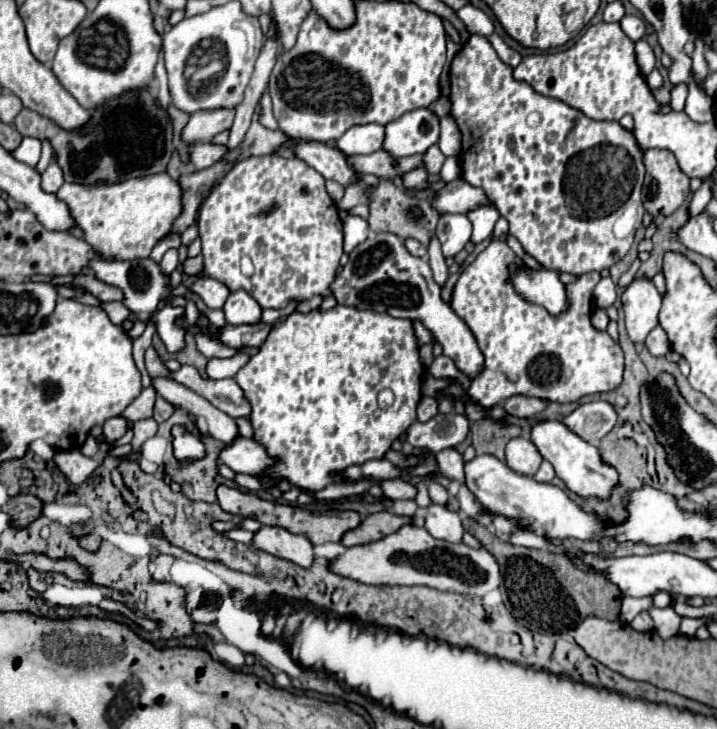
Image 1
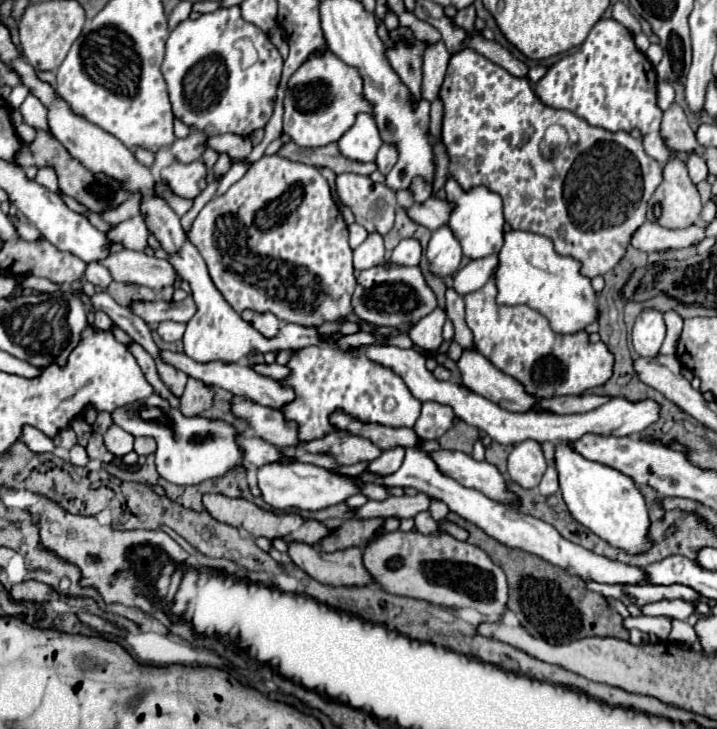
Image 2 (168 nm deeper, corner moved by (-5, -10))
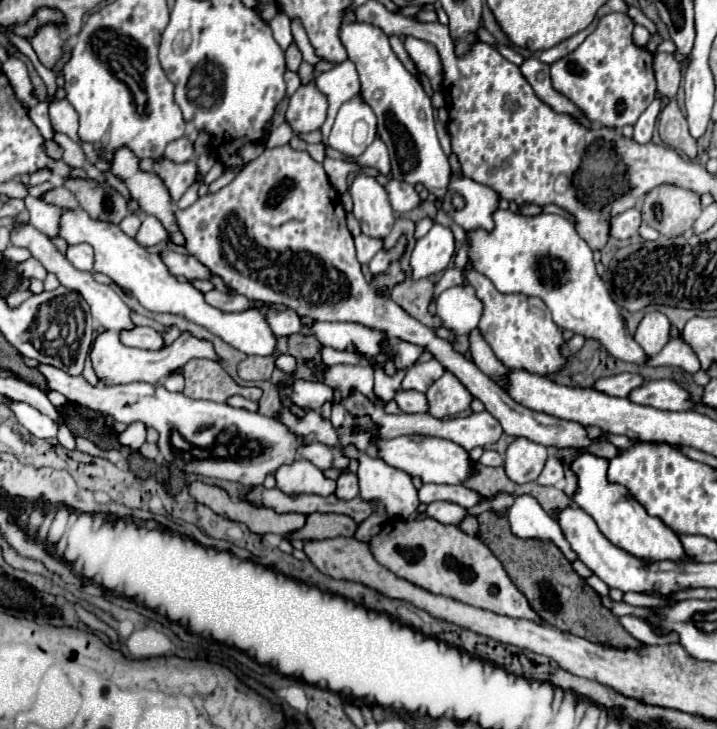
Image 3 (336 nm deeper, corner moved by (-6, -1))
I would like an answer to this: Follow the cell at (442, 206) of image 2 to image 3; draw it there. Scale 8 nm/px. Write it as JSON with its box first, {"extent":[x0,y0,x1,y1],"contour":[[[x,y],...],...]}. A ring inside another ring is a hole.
{"extent":[386,180,420,214],"contour":[[[390,180],[386,186],[386,192],[388,192],[388,200],[390,200],[390,206],[400,214],[400,212],[408,212],[416,206],[420,206],[420,198],[414,190],[412,184],[408,182],[400,182],[400,180]]]}

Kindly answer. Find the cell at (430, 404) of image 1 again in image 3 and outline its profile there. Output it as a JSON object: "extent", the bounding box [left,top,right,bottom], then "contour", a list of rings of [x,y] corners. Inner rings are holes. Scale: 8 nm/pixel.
{"extent":[426,372,474,418],"contour":[[[444,372],[444,376],[430,386],[426,396],[430,404],[428,414],[434,418],[448,418],[468,410],[474,398],[452,372]]]}

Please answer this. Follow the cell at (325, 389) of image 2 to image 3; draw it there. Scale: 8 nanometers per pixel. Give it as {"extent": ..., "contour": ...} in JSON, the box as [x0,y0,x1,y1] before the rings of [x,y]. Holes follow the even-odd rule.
{"extent":[394,390,428,414],"contour":[[[400,390],[394,400],[396,400],[396,404],[398,404],[398,408],[402,412],[408,412],[408,414],[412,414],[412,412],[428,412],[426,394],[420,394],[416,390],[410,390],[410,392]]]}

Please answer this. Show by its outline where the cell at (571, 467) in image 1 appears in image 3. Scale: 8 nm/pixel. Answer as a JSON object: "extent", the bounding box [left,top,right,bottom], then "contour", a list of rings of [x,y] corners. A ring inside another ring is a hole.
{"extent":[570,454,686,564],"contour":[[[580,454],[570,464],[570,468],[578,476],[578,490],[574,494],[574,502],[596,520],[600,532],[616,548],[640,558],[646,564],[660,562],[660,560],[680,562],[682,558],[686,558],[686,552],[684,552],[684,546],[682,546],[678,534],[672,534],[672,530],[668,530],[668,526],[664,526],[664,522],[660,522],[660,518],[652,518],[644,510],[644,506],[640,506],[638,502],[632,502],[632,498],[628,498],[628,490],[624,490],[624,486],[612,486],[606,480],[608,460],[592,456],[592,454]]]}

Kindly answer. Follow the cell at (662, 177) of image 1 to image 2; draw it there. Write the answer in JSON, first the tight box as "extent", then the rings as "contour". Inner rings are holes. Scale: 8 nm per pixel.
{"extent":[647,159,701,229],"contour":[[[681,159],[663,165],[663,181],[649,199],[647,219],[667,229],[683,229],[699,221],[701,201],[697,187],[687,175]]]}

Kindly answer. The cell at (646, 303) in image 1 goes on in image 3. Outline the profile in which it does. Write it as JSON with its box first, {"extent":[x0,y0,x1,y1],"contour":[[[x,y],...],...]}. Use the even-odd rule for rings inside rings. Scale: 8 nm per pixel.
{"extent":[634,312,670,356],"contour":[[[660,312],[646,314],[644,320],[640,322],[636,334],[634,334],[634,340],[642,346],[642,350],[648,356],[658,354],[664,348],[664,344],[670,340],[670,322],[668,322],[668,318]]]}

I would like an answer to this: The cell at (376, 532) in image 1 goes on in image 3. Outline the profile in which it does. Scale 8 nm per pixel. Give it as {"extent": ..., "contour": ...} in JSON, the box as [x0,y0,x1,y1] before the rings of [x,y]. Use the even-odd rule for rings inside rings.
{"extent":[286,514,358,540],"contour":[[[308,514],[306,524],[292,532],[286,534],[288,540],[326,540],[326,538],[336,538],[336,536],[354,536],[358,524],[348,518],[346,514]]]}

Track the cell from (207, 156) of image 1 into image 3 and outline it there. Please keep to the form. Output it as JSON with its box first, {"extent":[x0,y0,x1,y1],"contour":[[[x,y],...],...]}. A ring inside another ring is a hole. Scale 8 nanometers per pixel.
{"extent":[154,158,196,202],"contour":[[[168,158],[156,160],[154,162],[154,174],[162,178],[164,186],[170,192],[172,202],[178,202],[182,198],[182,194],[188,190],[188,186],[192,186],[196,182],[196,162],[184,162],[184,164],[176,164],[176,162],[168,162]]]}

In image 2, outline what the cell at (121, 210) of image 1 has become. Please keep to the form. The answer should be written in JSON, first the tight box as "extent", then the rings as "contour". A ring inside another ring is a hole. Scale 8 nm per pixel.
{"extent":[107,215,149,251],"contour":[[[135,215],[119,225],[113,225],[107,231],[107,239],[121,243],[125,249],[131,251],[145,251],[149,247],[147,239],[149,239],[149,229],[145,223],[145,215]]]}

